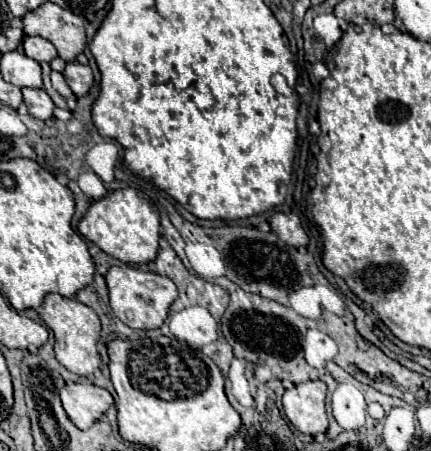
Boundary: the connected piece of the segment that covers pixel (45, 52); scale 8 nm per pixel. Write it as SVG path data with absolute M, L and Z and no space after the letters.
M26 36L24 42L22 42L22 50L28 58L34 58L38 62L50 62L58 56L56 48L40 36Z

